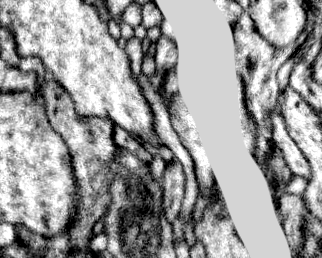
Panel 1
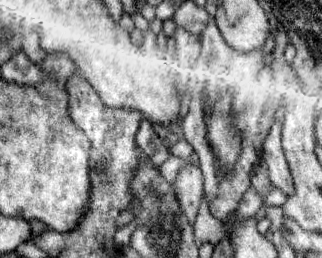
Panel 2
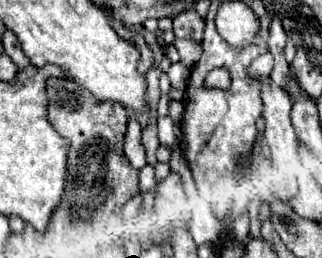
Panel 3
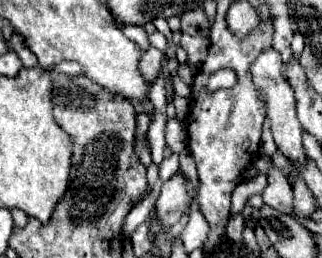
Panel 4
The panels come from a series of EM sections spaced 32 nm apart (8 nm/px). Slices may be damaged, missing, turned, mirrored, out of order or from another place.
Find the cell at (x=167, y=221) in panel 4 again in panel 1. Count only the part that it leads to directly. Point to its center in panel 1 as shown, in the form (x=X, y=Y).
(x=173, y=180)

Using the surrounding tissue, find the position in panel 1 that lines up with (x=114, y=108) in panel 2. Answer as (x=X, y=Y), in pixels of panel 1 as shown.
(x=86, y=114)

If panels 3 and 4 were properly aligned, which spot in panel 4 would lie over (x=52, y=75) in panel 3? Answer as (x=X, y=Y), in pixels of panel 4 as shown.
(x=60, y=72)

